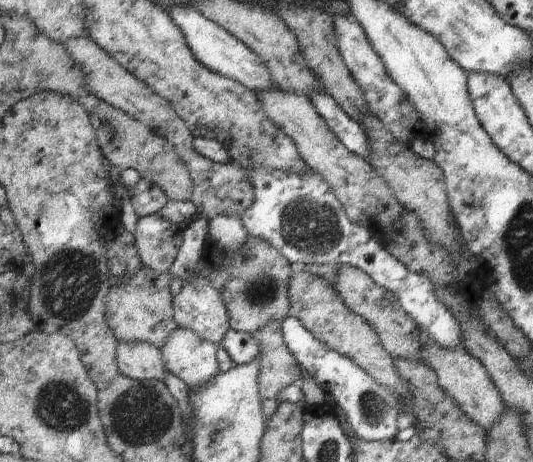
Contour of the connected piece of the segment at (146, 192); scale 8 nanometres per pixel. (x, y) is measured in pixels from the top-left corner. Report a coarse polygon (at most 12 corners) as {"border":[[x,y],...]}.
{"border":[[145,178],[130,202],[139,218],[159,213],[165,192]]}

